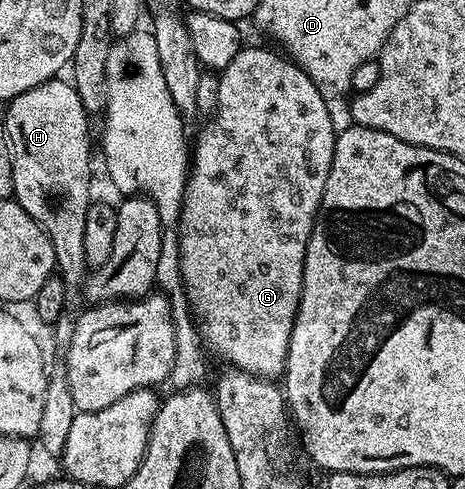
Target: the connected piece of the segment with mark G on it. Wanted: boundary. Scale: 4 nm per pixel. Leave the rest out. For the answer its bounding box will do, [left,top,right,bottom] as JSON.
[179,58,336,380]

